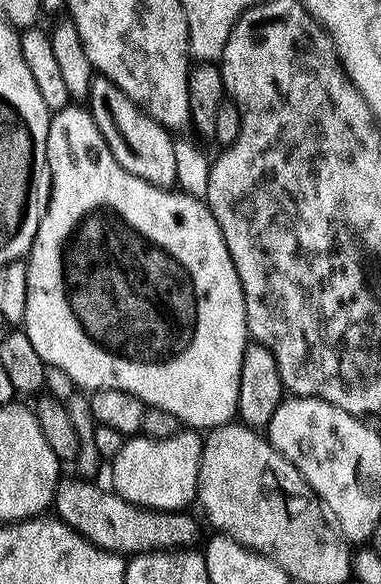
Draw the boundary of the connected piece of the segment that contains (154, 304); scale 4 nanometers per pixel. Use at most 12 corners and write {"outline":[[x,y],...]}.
{"outline":[[50,116],[23,328],[82,390],[237,417],[245,300],[204,200]]}

